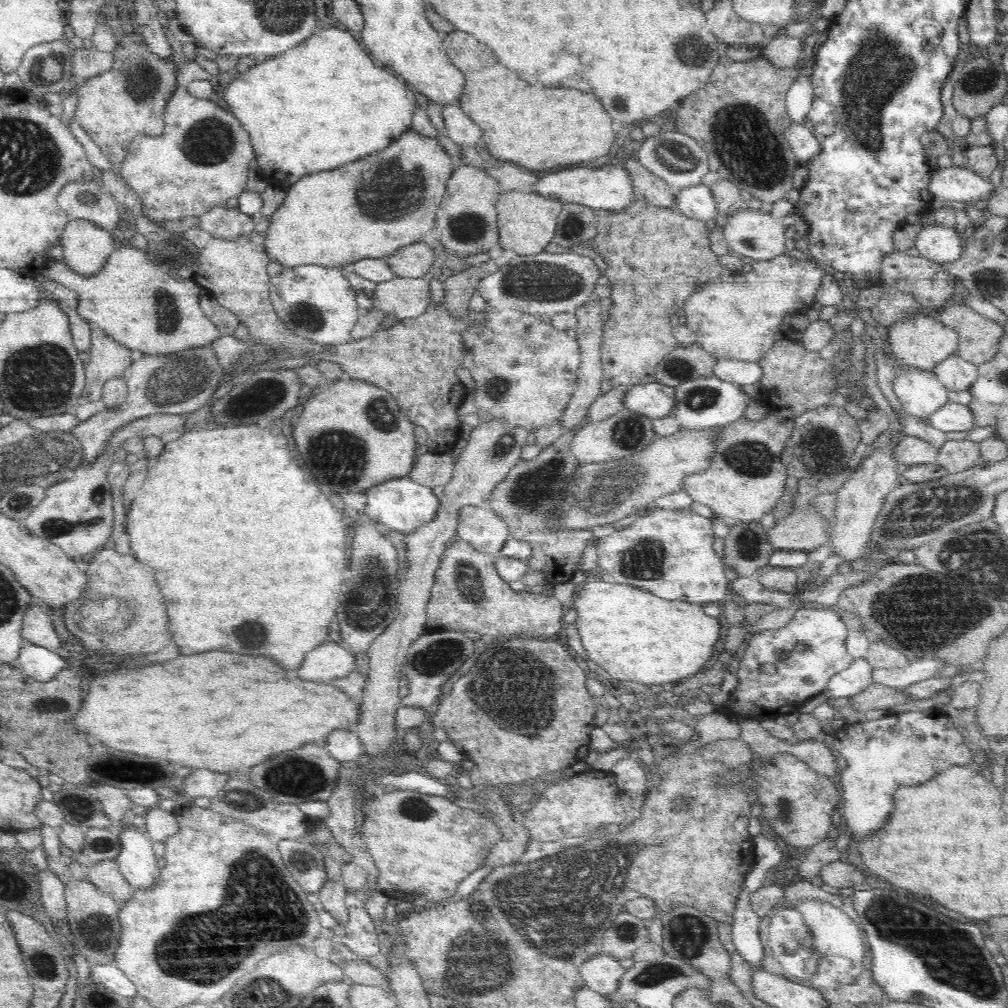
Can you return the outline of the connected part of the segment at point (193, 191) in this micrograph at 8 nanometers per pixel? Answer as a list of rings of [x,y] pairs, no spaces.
[[[181,79],[165,106],[162,134],[134,137],[127,148],[126,158],[119,164],[121,177],[142,200],[143,214],[162,225],[184,216],[198,217],[214,206],[225,204],[230,198],[239,198],[248,182],[250,162],[255,158],[248,132],[240,126],[240,121],[209,98],[196,98],[185,86],[186,82]]]

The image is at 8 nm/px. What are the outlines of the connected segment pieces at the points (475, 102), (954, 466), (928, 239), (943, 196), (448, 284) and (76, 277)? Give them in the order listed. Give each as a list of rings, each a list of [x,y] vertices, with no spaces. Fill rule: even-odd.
[[[448,33],[442,49],[454,66],[465,76],[465,85],[458,98],[460,108],[483,132],[480,142],[486,145],[488,152],[500,161],[510,161],[524,166],[528,170],[546,170],[546,168],[566,168],[580,162],[588,162],[610,152],[616,134],[612,132],[612,120],[594,94],[584,94],[572,88],[536,88],[520,80],[512,70],[504,70],[488,46],[480,44],[470,34]]]
[[[968,439],[964,441],[946,440],[937,452],[935,464],[944,467],[949,474],[976,467],[981,459],[979,443]]]
[[[926,225],[915,240],[919,256],[939,264],[954,262],[964,252],[958,230],[958,227]]]
[[[967,166],[937,167],[932,169],[927,191],[938,201],[965,204],[976,202],[980,206],[993,191],[993,182],[989,177],[980,176]]]
[[[472,266],[466,270],[452,273],[445,278],[443,285],[445,290],[446,307],[448,313],[454,317],[463,317],[470,311],[469,300],[476,290],[476,283],[483,277],[478,266]]]
[[[118,244],[110,258],[105,262],[103,269],[93,275],[76,273],[62,260],[50,261],[42,274],[77,293],[77,313],[84,320],[97,324],[120,344],[132,348],[132,350],[140,350],[140,352],[144,352],[143,354],[165,355],[189,348],[203,347],[210,345],[220,336],[216,325],[205,317],[200,305],[198,305],[198,298],[204,291],[201,286],[198,286],[193,279],[180,279],[162,271],[158,265],[150,260],[146,250],[130,248],[130,246],[124,248],[124,244],[122,246]]]

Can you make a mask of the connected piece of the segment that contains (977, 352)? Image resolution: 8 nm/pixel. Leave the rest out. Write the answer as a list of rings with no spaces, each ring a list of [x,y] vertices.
[[[968,305],[945,306],[936,313],[937,319],[957,331],[959,345],[955,354],[978,366],[995,354],[1004,335],[1003,325],[978,314]]]

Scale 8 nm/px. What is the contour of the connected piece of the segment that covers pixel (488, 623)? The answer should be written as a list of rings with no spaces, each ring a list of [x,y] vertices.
[[[459,538],[448,544],[434,573],[434,584],[427,602],[426,624],[429,631],[445,629],[464,631],[473,636],[488,634],[498,640],[514,636],[554,639],[556,635],[563,633],[565,626],[560,601],[552,594],[534,594],[530,589],[522,592],[513,591],[504,580],[500,580],[492,560],[494,560],[492,555],[477,551],[471,544]]]

